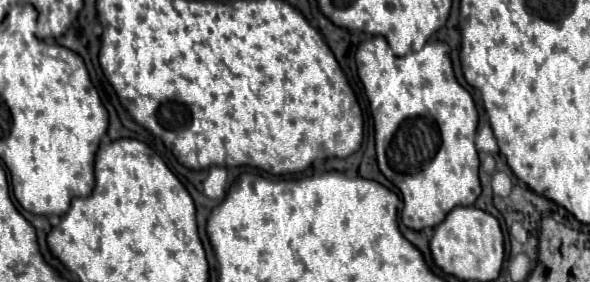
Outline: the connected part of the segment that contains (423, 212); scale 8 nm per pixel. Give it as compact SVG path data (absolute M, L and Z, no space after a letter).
M370 37L358 47L356 63L374 117L378 167L400 191L404 203L402 223L410 229L422 231L424 227L436 227L442 223L450 209L458 205L474 205L482 191L478 179L480 159L474 145L478 111L470 91L466 91L454 75L450 47L444 41L430 41L416 53L396 57L384 37Z

